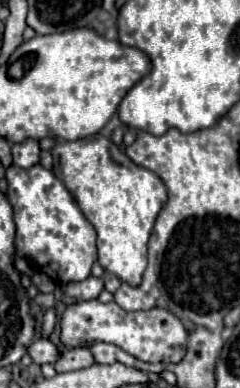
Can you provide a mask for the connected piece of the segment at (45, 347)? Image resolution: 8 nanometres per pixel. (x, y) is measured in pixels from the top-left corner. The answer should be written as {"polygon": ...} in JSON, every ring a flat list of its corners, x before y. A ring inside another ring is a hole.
{"polygon":[[35,339,33,345,29,347,29,355,33,357,35,363,43,365,43,363,55,363,61,357,61,351,49,339]]}

